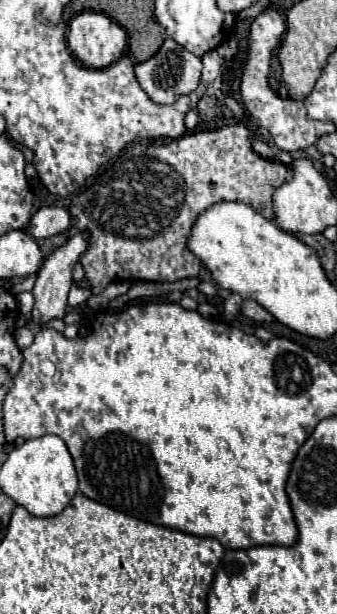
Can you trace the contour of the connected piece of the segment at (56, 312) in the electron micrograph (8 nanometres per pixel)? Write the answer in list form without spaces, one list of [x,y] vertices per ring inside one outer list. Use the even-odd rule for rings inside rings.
[[[75,234],[75,236],[69,236],[63,246],[53,250],[53,254],[43,262],[41,270],[37,272],[35,286],[33,286],[33,296],[35,296],[35,306],[33,306],[33,314],[31,314],[33,324],[39,326],[39,324],[45,324],[53,318],[63,318],[65,316],[67,292],[73,284],[71,272],[73,272],[73,266],[79,262],[83,250],[87,250],[87,234]]]

